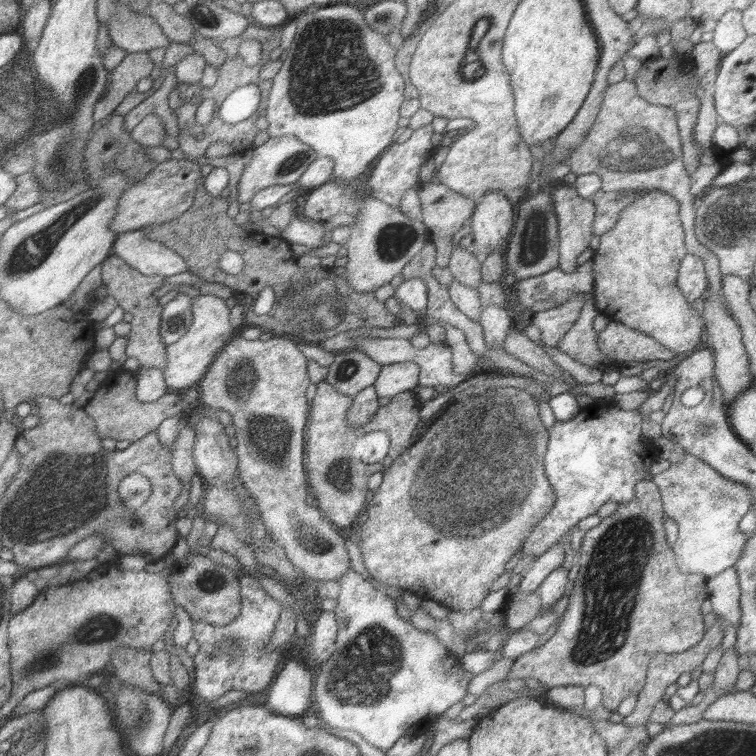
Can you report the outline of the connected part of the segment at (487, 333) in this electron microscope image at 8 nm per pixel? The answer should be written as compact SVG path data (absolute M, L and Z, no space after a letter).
M489 304L489 306L483 306L481 316L479 316L479 324L483 326L485 342L495 344L497 350L499 350L503 340L505 340L505 334L517 322L515 322L515 318L509 310L505 310L501 306L495 306L495 304Z

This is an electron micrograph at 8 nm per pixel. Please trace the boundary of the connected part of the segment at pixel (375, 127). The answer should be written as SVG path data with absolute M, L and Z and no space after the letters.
M337 2L337 4L327 4L325 8L317 8L317 10L313 10L313 12L303 12L303 14L299 14L299 16L295 16L295 20L297 20L297 34L295 34L289 50L283 52L281 70L279 70L279 72L273 76L273 80L271 80L273 86L271 86L271 92L269 92L269 96L267 96L269 100L267 100L267 112L265 112L267 126L269 126L265 132L267 132L271 138L279 138L279 136L287 136L287 134L289 134L289 136L295 136L299 142L311 146L311 148L317 152L317 156L325 156L325 158L331 158L331 160L335 162L335 166L333 166L333 180L335 180L335 182L339 182L339 184L353 184L353 186L359 186L359 184L361 184L359 178L363 176L363 172L367 170L367 166L371 164L371 160L375 160L377 154L385 152L385 150L395 142L397 130L399 130L397 120L401 118L399 108L401 108L401 104L405 102L403 94L405 94L405 90L407 90L407 84L405 84L403 76L401 76L399 70L395 70L395 66L393 66L395 50L393 50L385 40L381 40L381 38L365 24L365 18L359 14L359 8L361 8L361 6L347 4L347 2L341 2L341 4Z

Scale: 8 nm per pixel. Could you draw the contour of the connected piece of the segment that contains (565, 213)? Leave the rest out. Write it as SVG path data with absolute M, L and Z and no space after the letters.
M563 184L553 192L553 212L559 230L559 268L565 274L577 270L577 258L591 246L595 210L593 200L581 198L573 184Z

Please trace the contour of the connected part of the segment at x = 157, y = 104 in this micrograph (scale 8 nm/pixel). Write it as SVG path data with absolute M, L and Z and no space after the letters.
M171 78L171 80L165 80L161 82L161 86L149 96L145 98L143 102L139 102L127 116L125 116L125 122L123 122L123 128L125 128L125 134L129 134L143 118L147 118L149 114L155 114L161 118L165 130L175 138L177 136L177 114L169 108L167 104L167 94L173 86L173 82L177 82L177 78Z

